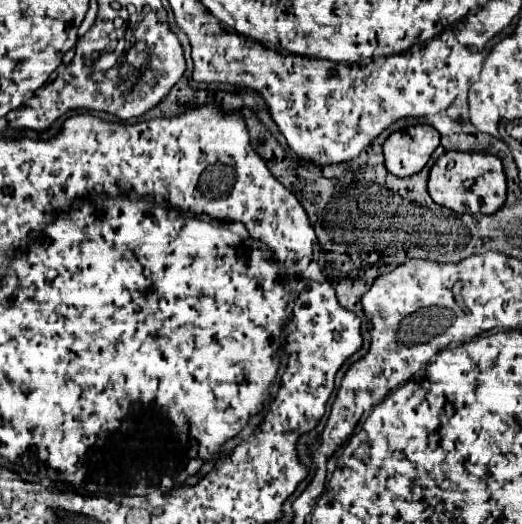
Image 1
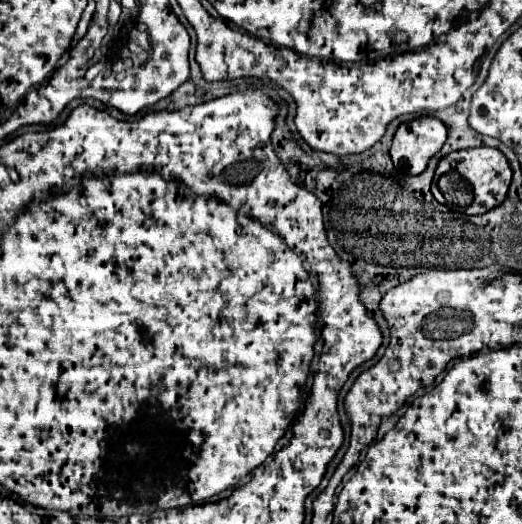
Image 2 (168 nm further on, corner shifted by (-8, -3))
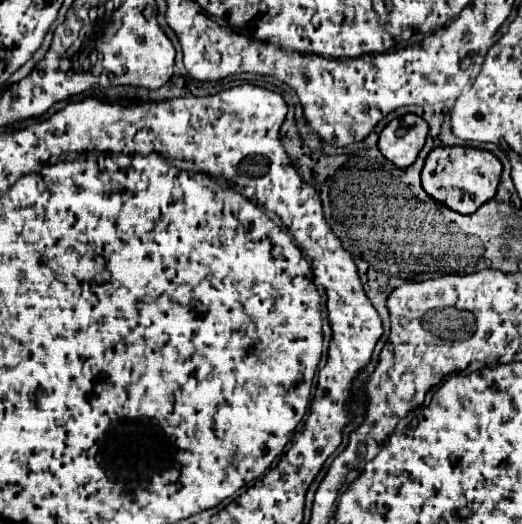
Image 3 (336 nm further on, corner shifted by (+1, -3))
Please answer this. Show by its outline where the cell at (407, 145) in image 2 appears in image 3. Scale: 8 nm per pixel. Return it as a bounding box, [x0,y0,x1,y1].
[380,114,428,168]

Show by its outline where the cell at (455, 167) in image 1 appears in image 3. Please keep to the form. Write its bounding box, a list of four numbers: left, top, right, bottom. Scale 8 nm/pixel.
[422,146,502,214]

